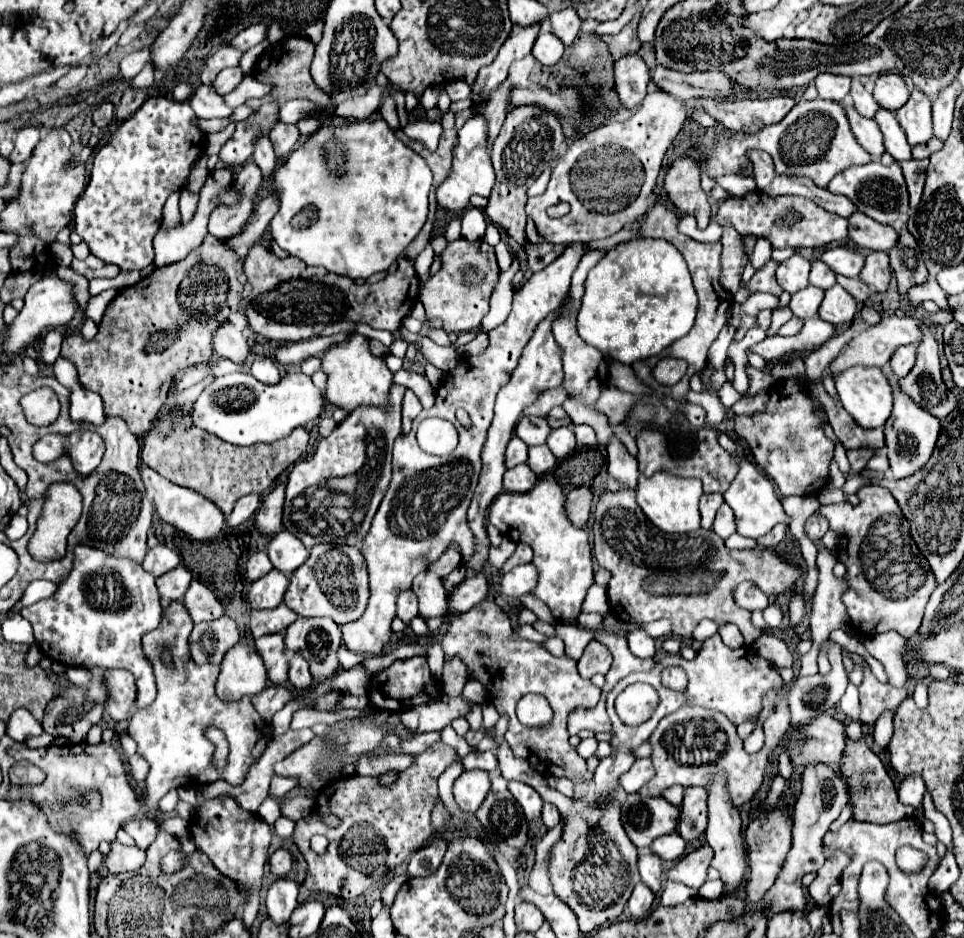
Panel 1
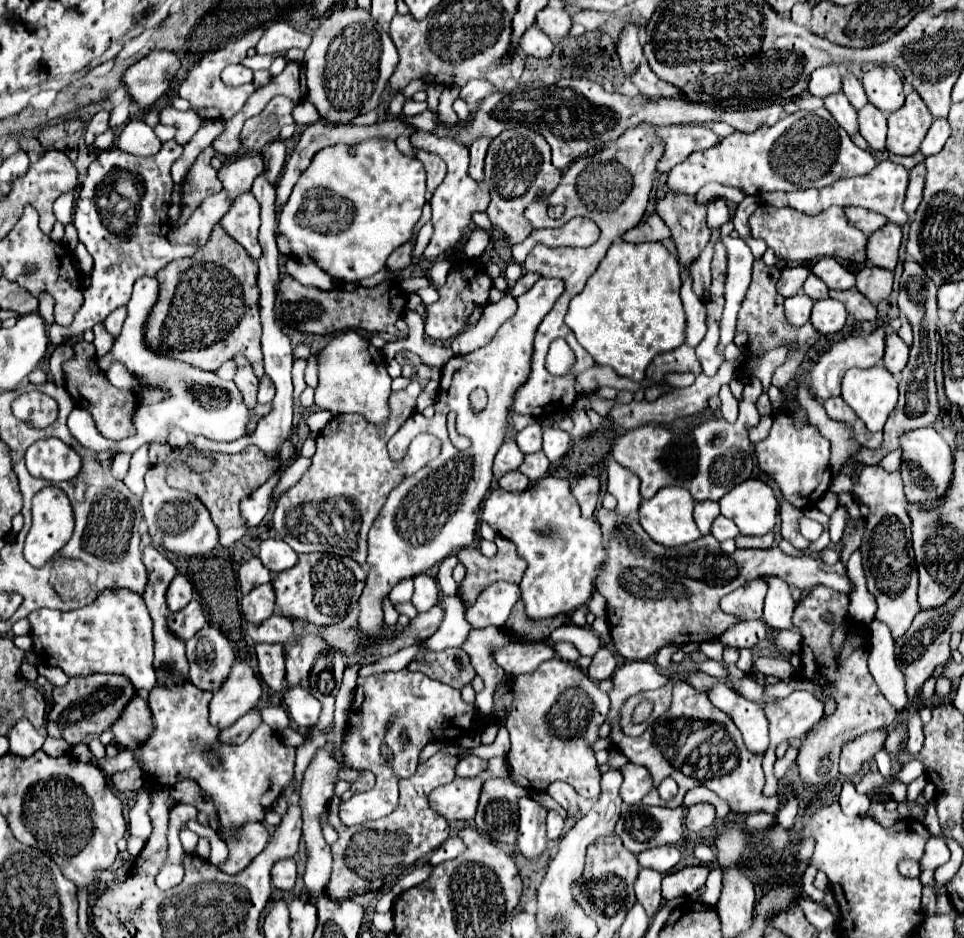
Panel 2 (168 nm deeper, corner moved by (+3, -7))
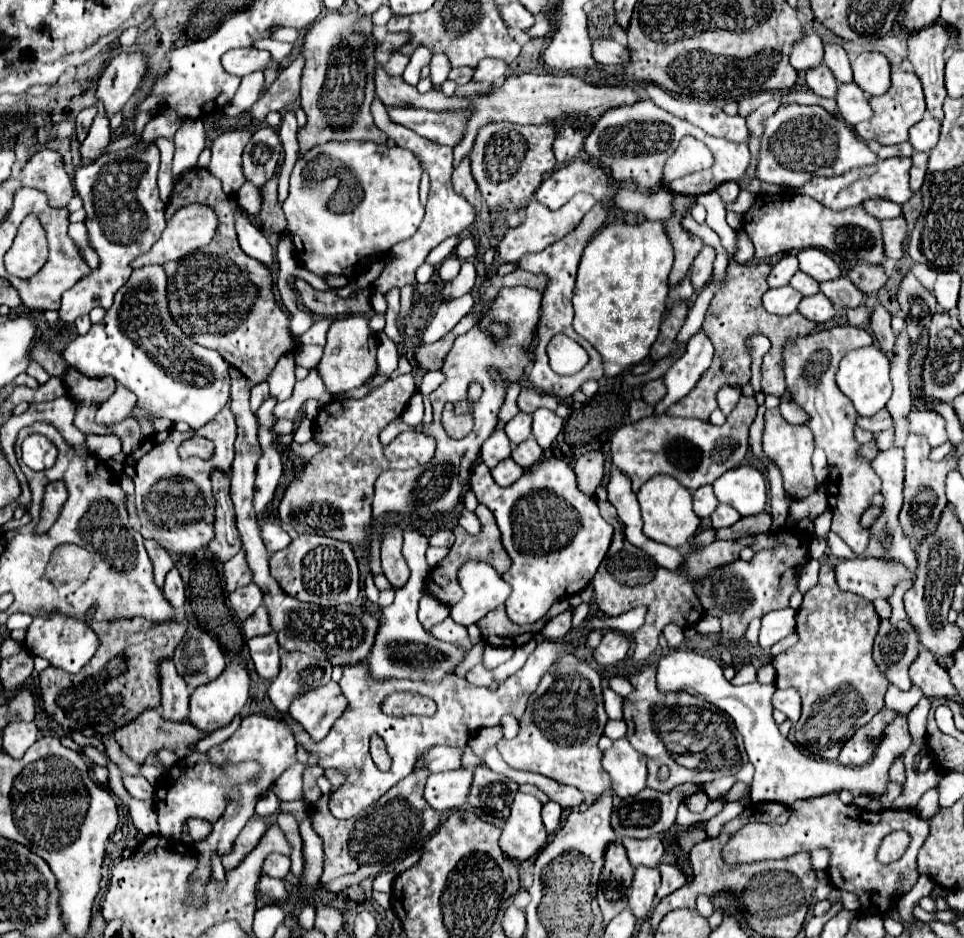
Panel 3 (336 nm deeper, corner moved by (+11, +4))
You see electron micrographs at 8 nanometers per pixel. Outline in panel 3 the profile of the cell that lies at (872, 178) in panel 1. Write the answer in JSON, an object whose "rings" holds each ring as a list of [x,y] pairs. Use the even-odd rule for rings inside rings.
{"rings":[[[892,157],[892,159],[878,161],[872,167],[852,169],[852,171],[838,175],[838,177],[812,177],[808,183],[804,183],[798,189],[792,189],[788,185],[780,185],[780,189],[782,191],[794,191],[798,195],[808,195],[808,197],[820,201],[822,205],[826,205],[830,209],[844,209],[844,207],[860,205],[864,199],[888,199],[888,201],[894,201],[898,205],[904,205],[912,197],[912,191],[908,187],[910,165],[912,165],[910,159]]]}

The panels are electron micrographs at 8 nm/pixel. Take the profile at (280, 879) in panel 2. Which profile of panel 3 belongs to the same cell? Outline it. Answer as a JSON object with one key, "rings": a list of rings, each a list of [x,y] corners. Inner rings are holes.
{"rings":[[[272,853],[266,857],[264,861],[264,869],[262,869],[268,877],[274,877],[274,879],[284,879],[290,871],[290,859],[286,855],[280,855],[280,853]]]}

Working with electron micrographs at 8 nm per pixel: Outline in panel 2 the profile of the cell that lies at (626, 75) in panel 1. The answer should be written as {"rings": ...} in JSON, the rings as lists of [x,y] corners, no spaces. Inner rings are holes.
{"rings":[[[626,24],[620,32],[620,40],[618,40],[618,56],[622,62],[622,70],[626,76],[630,76],[642,58],[642,46],[638,40],[638,26],[636,24]]]}

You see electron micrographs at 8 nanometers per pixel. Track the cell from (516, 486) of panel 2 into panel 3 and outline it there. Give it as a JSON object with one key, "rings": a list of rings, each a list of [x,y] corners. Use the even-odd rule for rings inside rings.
{"rings":[[[504,459],[504,461],[500,461],[500,463],[492,469],[492,477],[494,477],[494,481],[496,481],[500,487],[512,485],[522,473],[524,473],[524,469],[522,469],[516,461],[512,461],[512,459]]]}

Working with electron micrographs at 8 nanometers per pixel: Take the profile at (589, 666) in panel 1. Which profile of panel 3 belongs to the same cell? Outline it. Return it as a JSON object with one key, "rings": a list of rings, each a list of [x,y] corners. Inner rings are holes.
{"rings":[[[608,631],[604,633],[600,645],[594,649],[594,661],[604,667],[616,665],[626,657],[628,649],[630,649],[630,641],[626,635],[622,635],[620,631]]]}

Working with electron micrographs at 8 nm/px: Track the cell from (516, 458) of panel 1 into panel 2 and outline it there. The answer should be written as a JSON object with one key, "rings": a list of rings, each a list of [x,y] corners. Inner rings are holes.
{"rings":[[[514,440],[504,442],[504,444],[500,446],[496,458],[494,458],[494,468],[492,468],[494,478],[500,480],[506,472],[518,470],[520,464],[522,464],[522,460],[524,460],[524,454],[522,454],[520,448],[516,446],[516,442],[514,442]]]}

